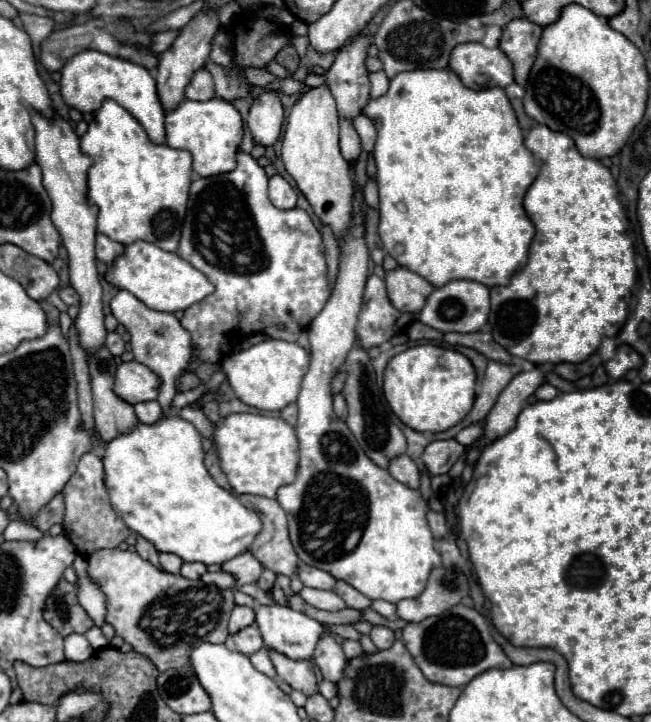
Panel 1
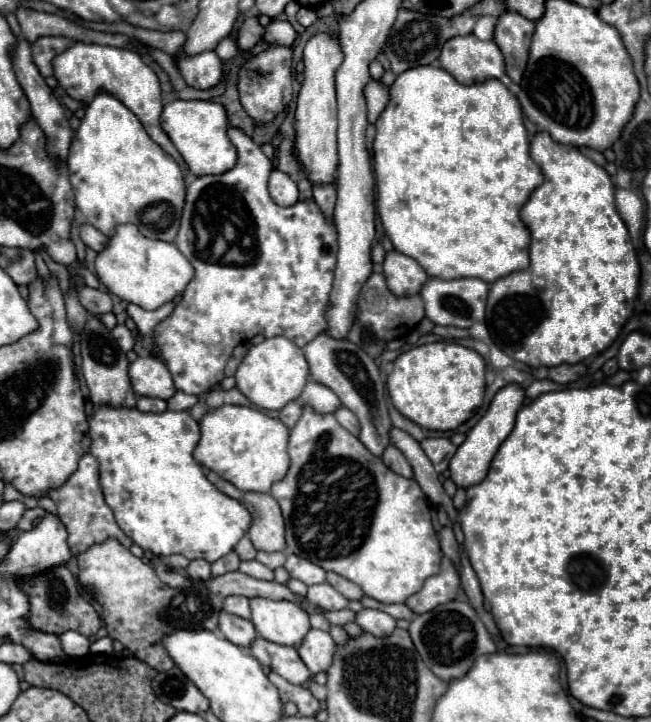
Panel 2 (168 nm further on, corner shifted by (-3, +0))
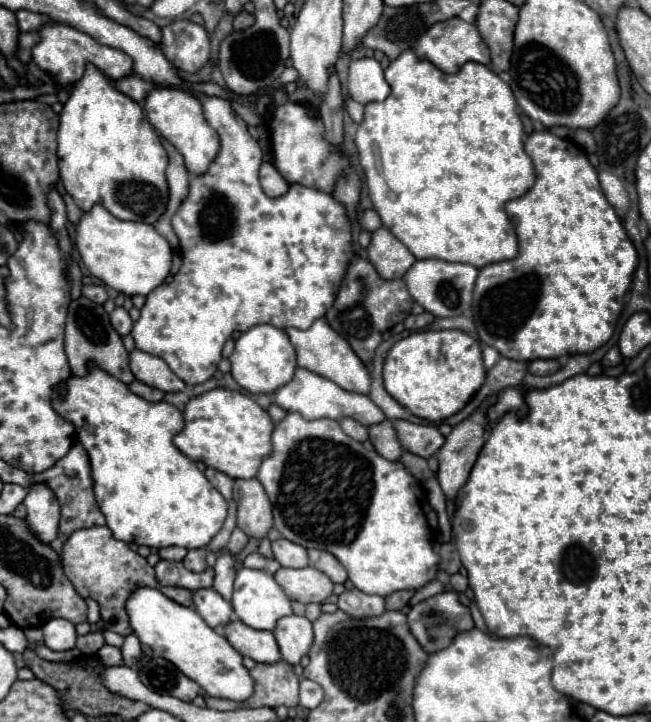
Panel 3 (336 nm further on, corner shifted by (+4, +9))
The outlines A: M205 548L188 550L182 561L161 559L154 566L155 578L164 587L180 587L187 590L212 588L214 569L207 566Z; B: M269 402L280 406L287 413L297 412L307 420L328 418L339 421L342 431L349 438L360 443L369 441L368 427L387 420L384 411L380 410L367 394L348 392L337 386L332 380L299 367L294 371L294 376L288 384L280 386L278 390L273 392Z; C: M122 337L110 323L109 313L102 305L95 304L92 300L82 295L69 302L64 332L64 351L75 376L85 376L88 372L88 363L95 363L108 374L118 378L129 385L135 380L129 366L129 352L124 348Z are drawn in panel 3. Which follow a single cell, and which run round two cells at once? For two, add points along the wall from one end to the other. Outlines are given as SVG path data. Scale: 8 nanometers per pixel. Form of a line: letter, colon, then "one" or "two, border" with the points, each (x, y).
A: two, border (181, 561), (185, 567), (192, 571), (198, 572), (208, 568)
B: two, border (338, 420), (341, 417), (351, 417), (367, 427)
C: one

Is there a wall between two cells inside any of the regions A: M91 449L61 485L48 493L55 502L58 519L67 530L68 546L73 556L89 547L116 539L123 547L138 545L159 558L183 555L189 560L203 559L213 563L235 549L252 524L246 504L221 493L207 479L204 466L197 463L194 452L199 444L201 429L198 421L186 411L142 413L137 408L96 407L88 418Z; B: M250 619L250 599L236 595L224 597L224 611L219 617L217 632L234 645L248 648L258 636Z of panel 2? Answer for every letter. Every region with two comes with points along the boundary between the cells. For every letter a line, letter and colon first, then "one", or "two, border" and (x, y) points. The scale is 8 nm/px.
A: two, border (89, 452), (99, 463), (99, 483), (104, 501), (112, 511), (116, 524), (134, 543)
B: two, border (224, 611), (237, 615), (249, 620)

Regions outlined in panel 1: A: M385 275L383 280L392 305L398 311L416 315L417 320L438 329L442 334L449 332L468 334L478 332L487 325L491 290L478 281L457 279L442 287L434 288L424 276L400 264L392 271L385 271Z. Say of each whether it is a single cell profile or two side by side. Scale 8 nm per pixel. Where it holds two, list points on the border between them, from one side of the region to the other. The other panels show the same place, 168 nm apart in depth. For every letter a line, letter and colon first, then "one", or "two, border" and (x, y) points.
A: two, border (435, 288), (424, 299), (424, 304), (416, 315)

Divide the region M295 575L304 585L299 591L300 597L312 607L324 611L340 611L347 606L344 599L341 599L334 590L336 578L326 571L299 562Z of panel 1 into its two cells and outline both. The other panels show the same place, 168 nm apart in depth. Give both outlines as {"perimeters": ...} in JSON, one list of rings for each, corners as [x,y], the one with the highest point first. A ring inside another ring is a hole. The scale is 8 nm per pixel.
{"perimeters":[[[[299,562],[295,575],[297,575],[304,587],[334,590],[336,586],[337,580],[335,577],[326,573],[326,571],[322,571],[322,569],[307,565],[307,563]]],[[[303,587],[299,594],[312,607],[317,607],[324,611],[340,611],[340,609],[345,609],[347,606],[344,599],[341,599],[335,590]]]]}

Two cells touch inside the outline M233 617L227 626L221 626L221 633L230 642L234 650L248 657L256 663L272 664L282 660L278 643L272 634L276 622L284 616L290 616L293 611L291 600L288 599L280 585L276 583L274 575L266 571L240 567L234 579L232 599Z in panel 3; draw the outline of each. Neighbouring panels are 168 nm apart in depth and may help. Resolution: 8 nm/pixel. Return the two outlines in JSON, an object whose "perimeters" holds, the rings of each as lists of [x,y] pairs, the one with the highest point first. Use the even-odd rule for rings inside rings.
{"perimeters":[[[[240,567],[236,571],[232,599],[229,602],[232,604],[233,617],[255,630],[272,631],[280,618],[290,616],[293,613],[291,600],[276,583],[274,575],[246,567]]],[[[232,619],[220,629],[234,650],[256,663],[272,664],[282,660],[272,631],[255,630],[238,619]]]]}

